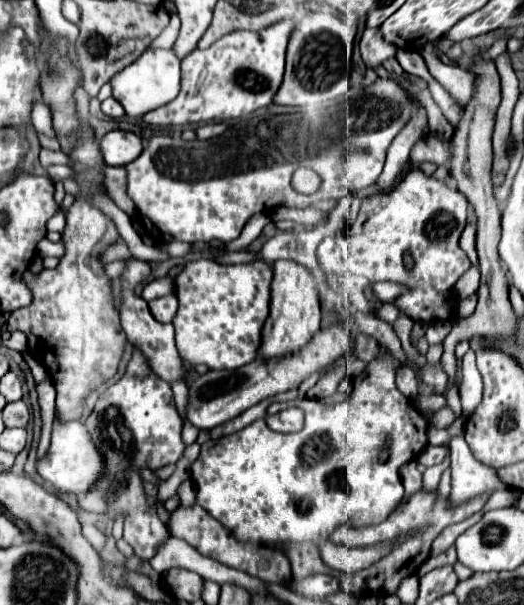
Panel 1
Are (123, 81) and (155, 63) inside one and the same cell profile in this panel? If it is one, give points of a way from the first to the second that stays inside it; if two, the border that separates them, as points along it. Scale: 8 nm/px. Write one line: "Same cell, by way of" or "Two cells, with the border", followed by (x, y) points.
Same cell, by way of (141, 77)

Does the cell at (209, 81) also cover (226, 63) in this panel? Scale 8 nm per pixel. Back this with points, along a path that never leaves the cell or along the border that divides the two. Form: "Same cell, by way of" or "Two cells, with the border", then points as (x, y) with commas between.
Same cell, by way of (213, 68)

